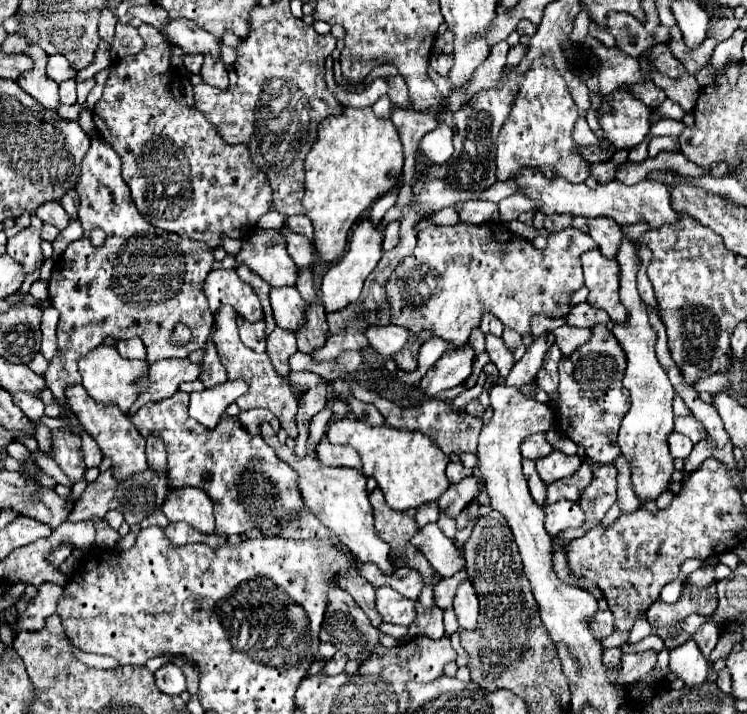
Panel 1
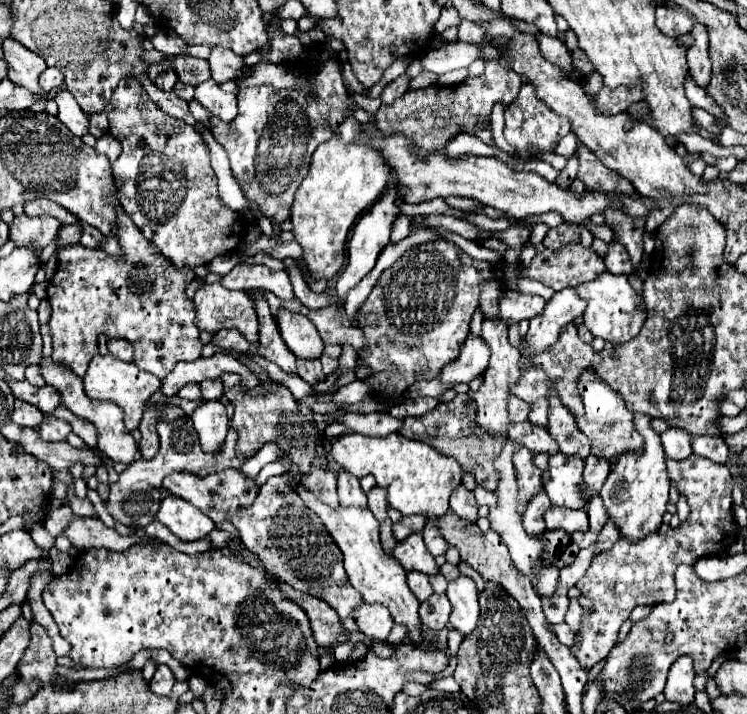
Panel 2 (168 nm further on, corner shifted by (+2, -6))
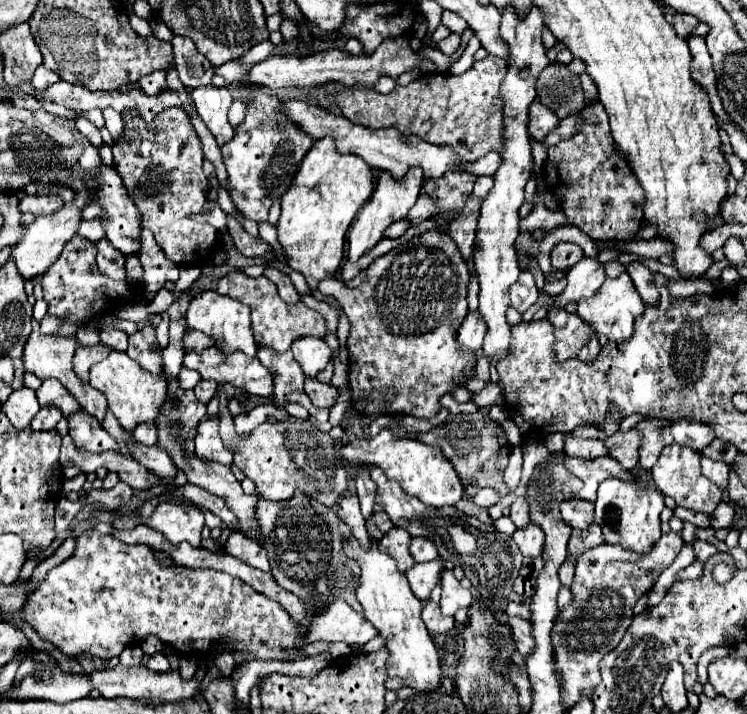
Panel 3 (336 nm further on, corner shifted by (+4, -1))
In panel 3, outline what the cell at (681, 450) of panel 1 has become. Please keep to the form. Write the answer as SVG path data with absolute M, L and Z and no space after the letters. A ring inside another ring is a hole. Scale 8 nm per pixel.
M685 419L671 423L671 435L675 443L683 447L691 447L695 451L703 451L715 439L713 429L701 425L699 421L685 421Z

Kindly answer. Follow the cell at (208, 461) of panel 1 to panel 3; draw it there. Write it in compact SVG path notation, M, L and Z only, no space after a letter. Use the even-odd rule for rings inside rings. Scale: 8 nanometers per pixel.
M133 441L131 449L133 449L135 457L139 459L139 463L159 478L176 477L177 468L171 457L163 449L159 449L157 445L145 447L145 445L137 445L137 441Z

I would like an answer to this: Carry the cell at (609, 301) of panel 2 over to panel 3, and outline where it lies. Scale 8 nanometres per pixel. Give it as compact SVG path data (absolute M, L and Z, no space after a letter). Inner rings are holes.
M621 273L617 279L607 279L589 299L583 301L583 305L577 305L579 317L595 331L605 335L609 341L627 341L633 335L633 323L639 315L643 315L645 303L641 301L631 277L627 273Z

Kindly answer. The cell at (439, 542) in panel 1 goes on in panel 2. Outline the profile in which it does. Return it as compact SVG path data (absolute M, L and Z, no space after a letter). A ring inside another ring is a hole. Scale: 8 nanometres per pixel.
M411 534L405 540L397 542L397 546L393 550L393 558L397 558L405 570L417 570L427 576L433 576L439 572L433 556L429 554L429 550L423 544L421 534Z

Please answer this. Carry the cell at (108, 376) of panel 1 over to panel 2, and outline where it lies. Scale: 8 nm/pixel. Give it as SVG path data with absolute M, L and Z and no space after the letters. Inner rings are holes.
M111 354L107 356L95 356L89 364L89 370L85 374L85 392L89 398L95 400L111 400L117 406L121 406L125 410L125 426L127 430L135 430L141 422L143 410L149 402L149 398L159 390L161 380L155 378L153 374L147 374L143 370L139 370L135 364L131 362L123 362Z

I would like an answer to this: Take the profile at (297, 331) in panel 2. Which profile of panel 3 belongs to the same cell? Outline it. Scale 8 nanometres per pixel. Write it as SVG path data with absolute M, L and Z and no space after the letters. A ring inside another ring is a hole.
M299 337L291 345L295 361L301 365L305 375L315 377L319 371L325 369L327 361L331 359L331 349L325 339L317 337Z

